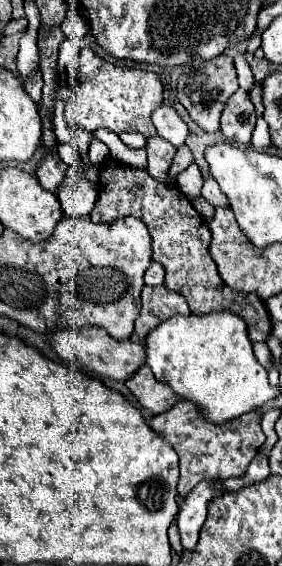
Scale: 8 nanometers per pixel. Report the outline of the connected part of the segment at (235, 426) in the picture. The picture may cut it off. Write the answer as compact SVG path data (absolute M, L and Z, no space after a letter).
M179 400L167 414L159 414L151 420L153 432L157 432L163 440L167 440L175 452L179 454L179 494L187 496L201 480L227 480L227 478L239 478L245 474L249 462L259 452L261 444L265 442L265 434L261 430L261 410L251 410L247 414L241 414L239 418L225 422L225 424L213 424L203 418L199 408L189 400Z

